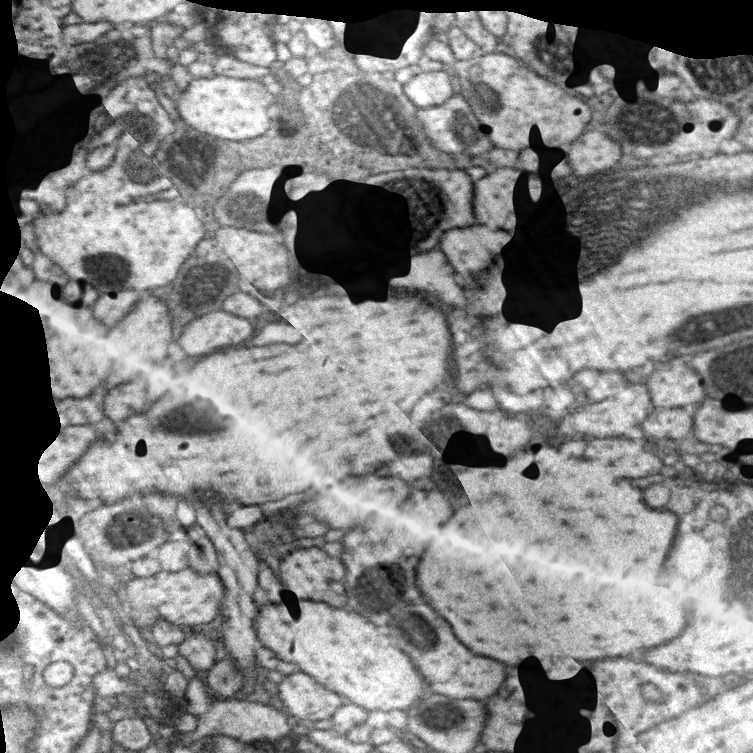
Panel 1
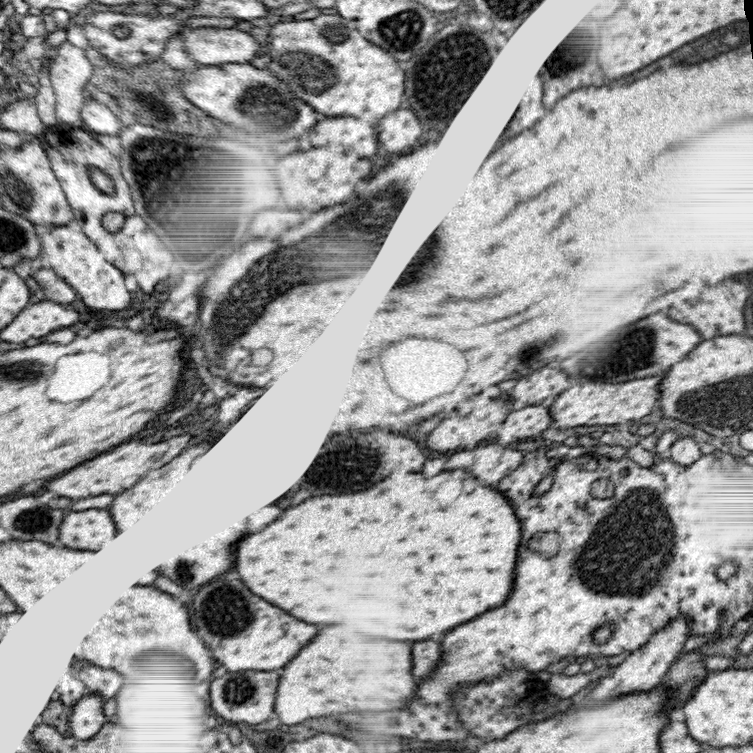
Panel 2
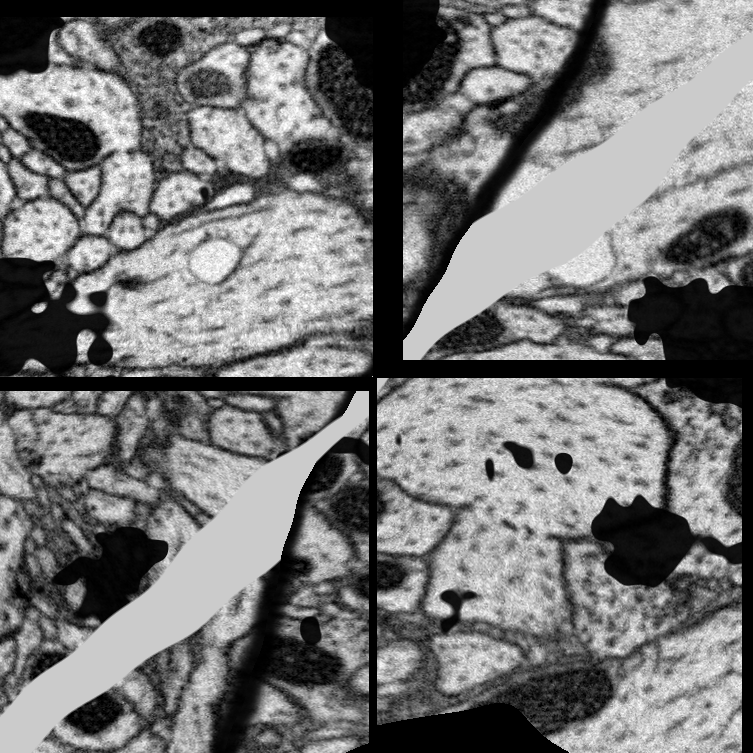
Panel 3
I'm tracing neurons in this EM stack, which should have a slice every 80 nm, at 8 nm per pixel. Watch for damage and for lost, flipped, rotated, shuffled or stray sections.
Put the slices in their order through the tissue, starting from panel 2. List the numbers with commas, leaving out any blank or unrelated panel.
2, 3, 1

